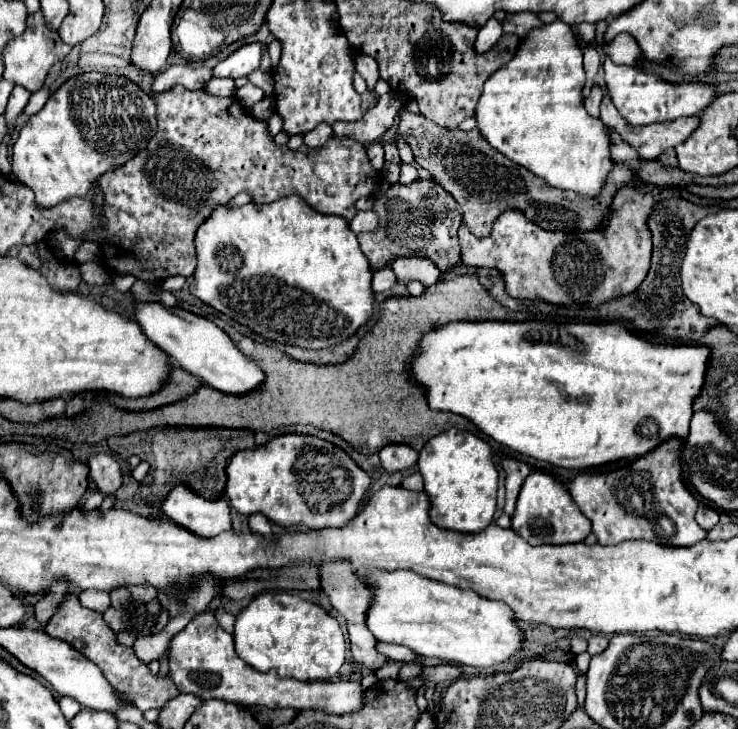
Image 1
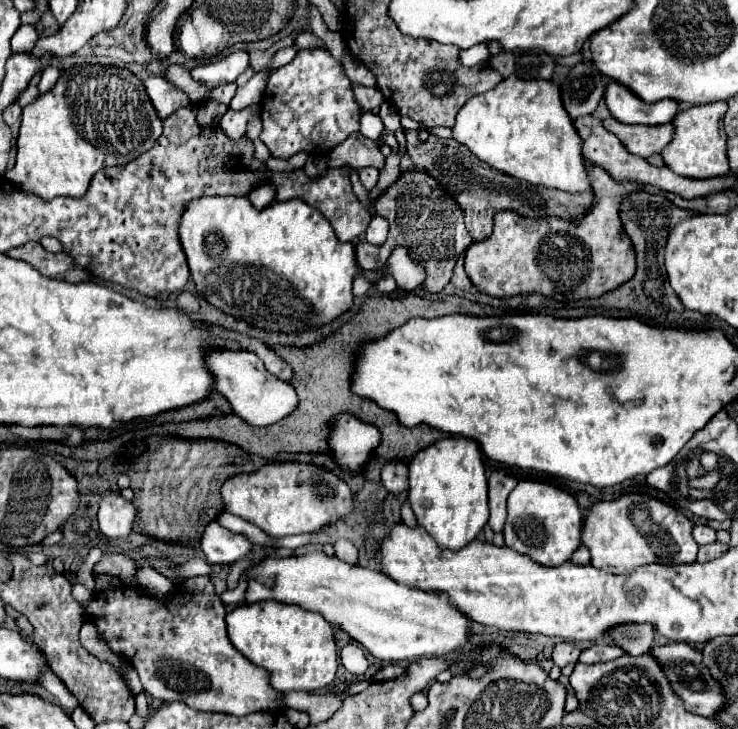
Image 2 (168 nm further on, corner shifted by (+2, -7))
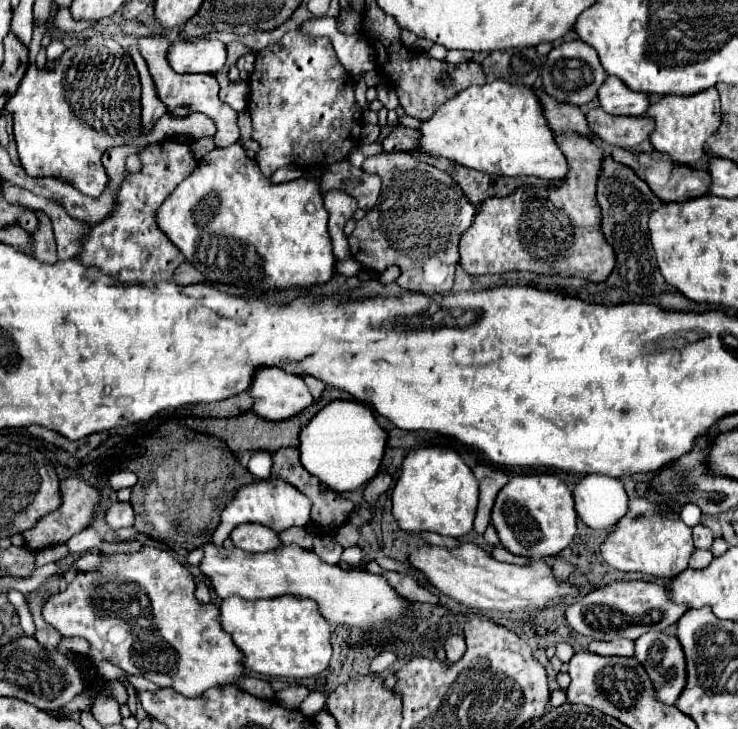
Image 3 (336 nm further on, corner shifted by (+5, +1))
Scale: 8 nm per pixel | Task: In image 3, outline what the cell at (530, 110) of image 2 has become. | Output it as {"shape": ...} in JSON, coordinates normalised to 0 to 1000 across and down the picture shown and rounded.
{"shape":[[[669,110],[656,118],[637,118],[618,129],[610,140],[604,140],[588,162],[577,165],[569,176],[572,189],[566,206],[599,214],[604,219],[615,219],[618,225],[653,233],[659,239],[675,241],[724,241],[724,244],[767,244],[770,241],[770,222],[762,206],[753,198],[751,181],[745,178],[740,159],[734,156],[734,145],[729,129],[721,118],[688,115],[686,110]]]}

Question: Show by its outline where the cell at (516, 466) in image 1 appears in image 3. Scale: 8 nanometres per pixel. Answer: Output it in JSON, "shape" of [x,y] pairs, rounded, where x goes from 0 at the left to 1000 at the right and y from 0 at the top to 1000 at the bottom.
{"shape":[[[645,639],[642,653],[650,661],[650,691],[648,691],[648,702],[645,702],[645,713],[642,713],[642,727],[648,733],[653,733],[664,719],[672,678],[688,661],[688,653],[664,639]]]}

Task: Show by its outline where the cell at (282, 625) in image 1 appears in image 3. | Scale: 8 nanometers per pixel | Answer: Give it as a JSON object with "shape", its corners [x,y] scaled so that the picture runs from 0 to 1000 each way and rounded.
{"shape":[[[312,818],[298,829],[304,864],[331,897],[331,914],[350,927],[420,930],[439,922],[450,903],[447,856],[420,820],[379,818],[363,823],[331,823]]]}

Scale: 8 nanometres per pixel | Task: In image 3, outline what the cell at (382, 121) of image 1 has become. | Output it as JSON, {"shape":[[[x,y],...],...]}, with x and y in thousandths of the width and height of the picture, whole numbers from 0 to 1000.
{"shape":[[[556,209],[499,214],[491,233],[518,244],[518,263],[507,285],[482,307],[472,326],[477,354],[509,373],[520,373],[531,362],[542,365],[545,379],[537,387],[547,398],[572,403],[610,401],[621,362],[621,332],[645,294],[626,258],[610,239],[564,219]]]}

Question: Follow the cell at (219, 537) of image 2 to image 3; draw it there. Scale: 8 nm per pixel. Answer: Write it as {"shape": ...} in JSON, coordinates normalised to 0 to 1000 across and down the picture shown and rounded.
{"shape":[[[325,719],[312,730],[312,741],[320,752],[336,757],[360,757],[379,746],[374,730],[350,719]]]}

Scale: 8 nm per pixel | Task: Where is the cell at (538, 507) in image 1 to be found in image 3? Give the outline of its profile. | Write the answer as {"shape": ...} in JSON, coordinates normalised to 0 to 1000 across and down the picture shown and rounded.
{"shape":[[[745,650],[696,653],[672,680],[667,700],[667,719],[675,730],[678,746],[702,763],[737,765],[759,760],[780,733],[778,683],[770,667]]]}

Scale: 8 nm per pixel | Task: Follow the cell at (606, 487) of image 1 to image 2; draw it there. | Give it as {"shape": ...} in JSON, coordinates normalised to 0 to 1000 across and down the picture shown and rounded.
{"shape":[[[847,678],[831,689],[812,689],[795,708],[790,724],[790,746],[801,757],[801,774],[814,782],[825,782],[833,787],[844,787],[850,782],[877,776],[877,774],[936,774],[944,765],[944,743],[939,741],[939,719],[931,708],[917,702],[915,697],[904,694],[896,686],[879,683],[874,678]]]}

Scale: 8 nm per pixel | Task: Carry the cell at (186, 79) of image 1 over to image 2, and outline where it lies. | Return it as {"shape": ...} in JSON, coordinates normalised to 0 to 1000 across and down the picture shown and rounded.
{"shape":[[[199,104],[194,115],[218,165],[224,165],[232,154],[240,154],[243,148],[256,145],[256,134],[245,123],[240,123],[234,115],[229,115],[224,107]]]}

